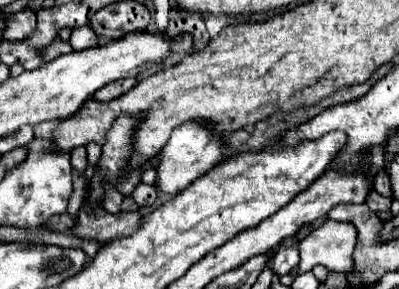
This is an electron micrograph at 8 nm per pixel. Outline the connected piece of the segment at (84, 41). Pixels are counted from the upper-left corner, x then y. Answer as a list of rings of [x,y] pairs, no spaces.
[[[79,26],[71,32],[69,44],[73,46],[73,50],[91,48],[91,46],[97,46],[97,36],[95,36],[95,32],[91,32],[89,26]]]

